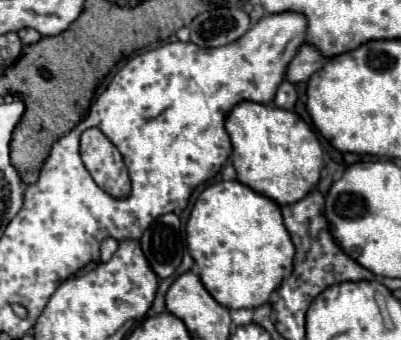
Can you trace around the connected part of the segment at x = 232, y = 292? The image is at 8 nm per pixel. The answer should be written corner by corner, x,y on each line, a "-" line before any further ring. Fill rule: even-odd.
219,181
203,189
187,221
187,247
199,267
203,285
213,295
213,299
227,309
255,309
265,305
269,295
293,271
295,247
283,225
279,205
239,181

